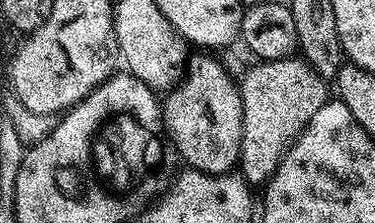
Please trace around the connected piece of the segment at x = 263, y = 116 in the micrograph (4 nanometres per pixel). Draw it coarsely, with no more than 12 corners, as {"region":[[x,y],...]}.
{"region":[[292,55],[255,63],[239,94],[237,169],[271,180],[329,100]]}

